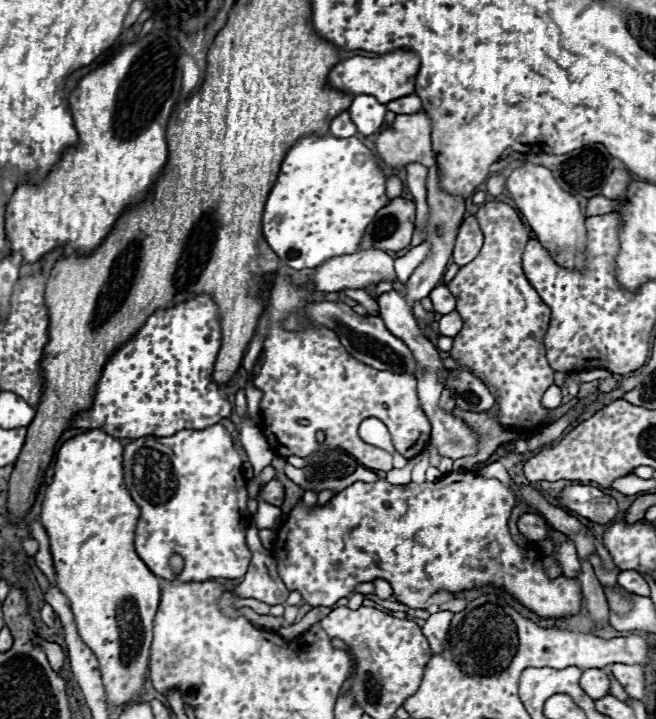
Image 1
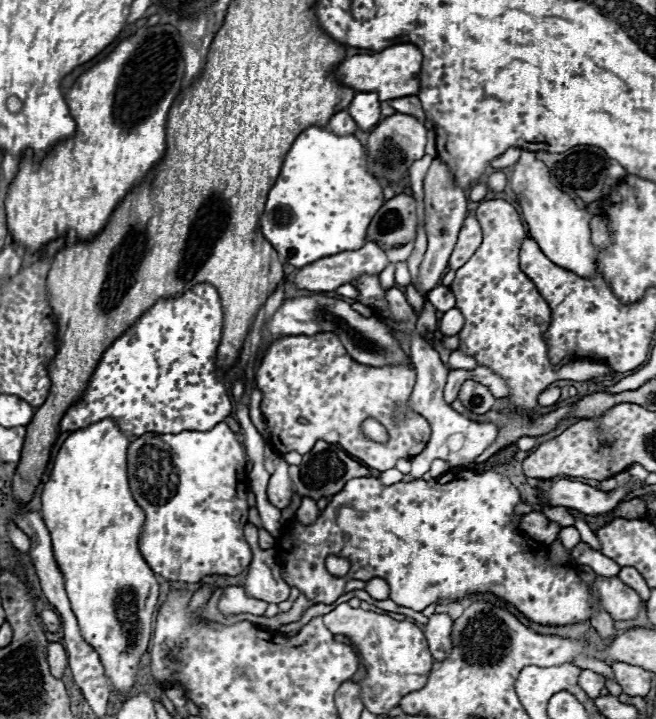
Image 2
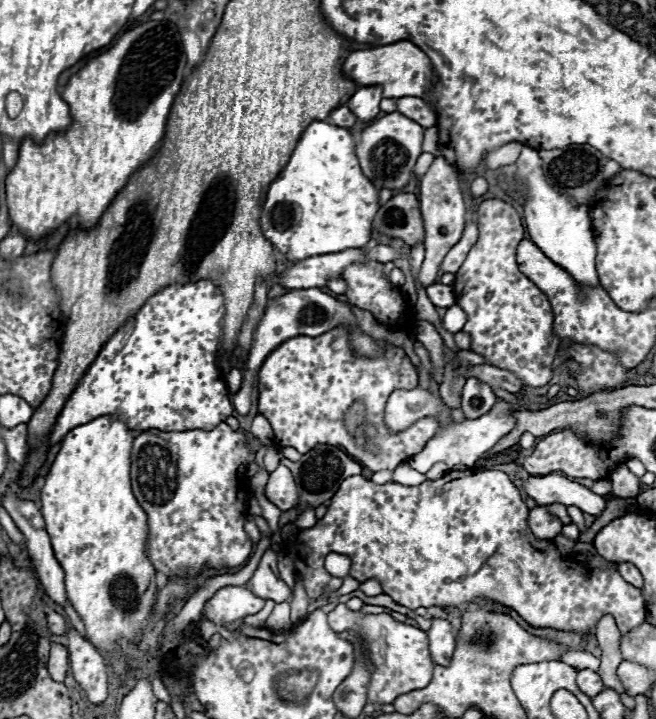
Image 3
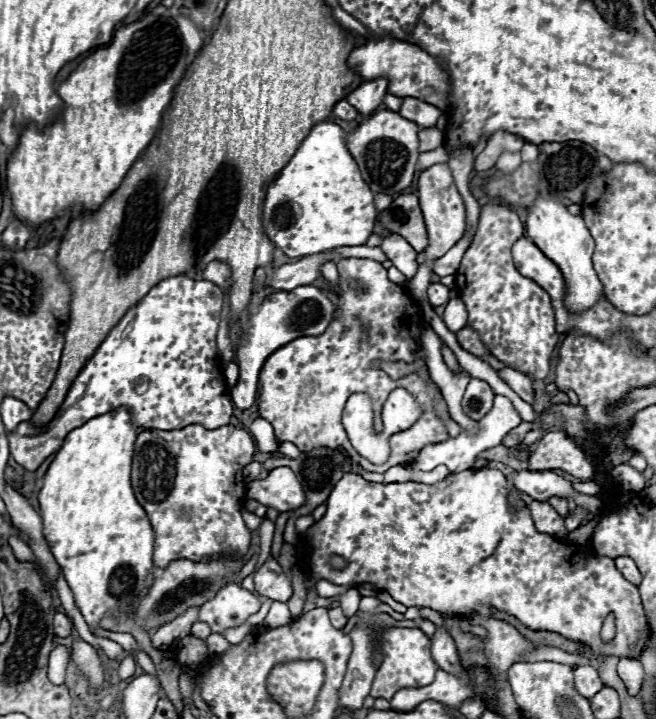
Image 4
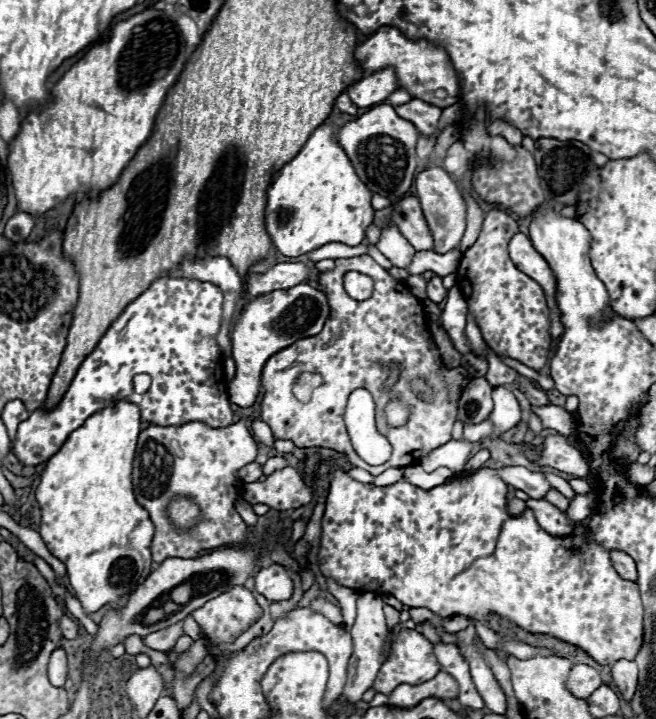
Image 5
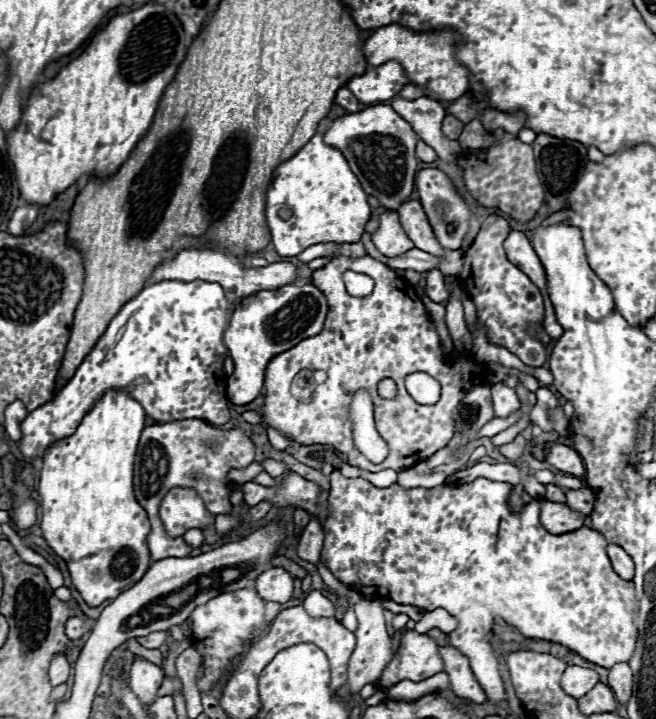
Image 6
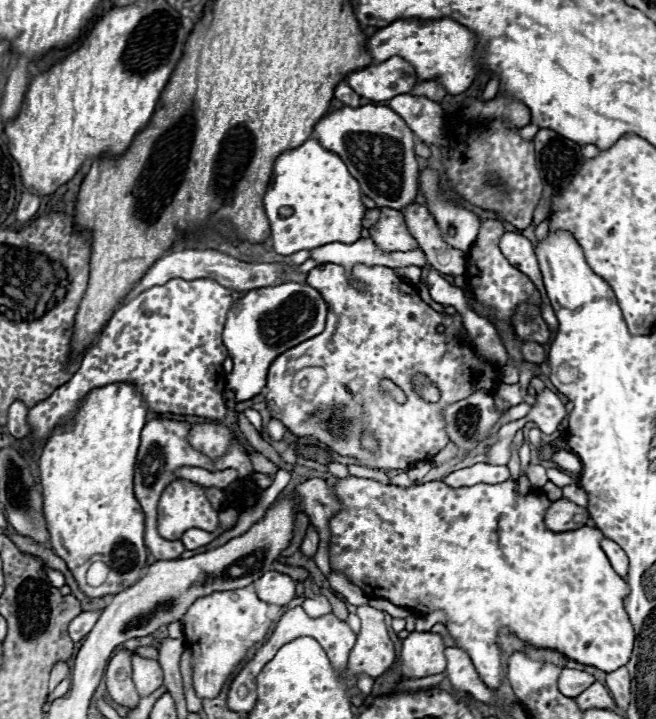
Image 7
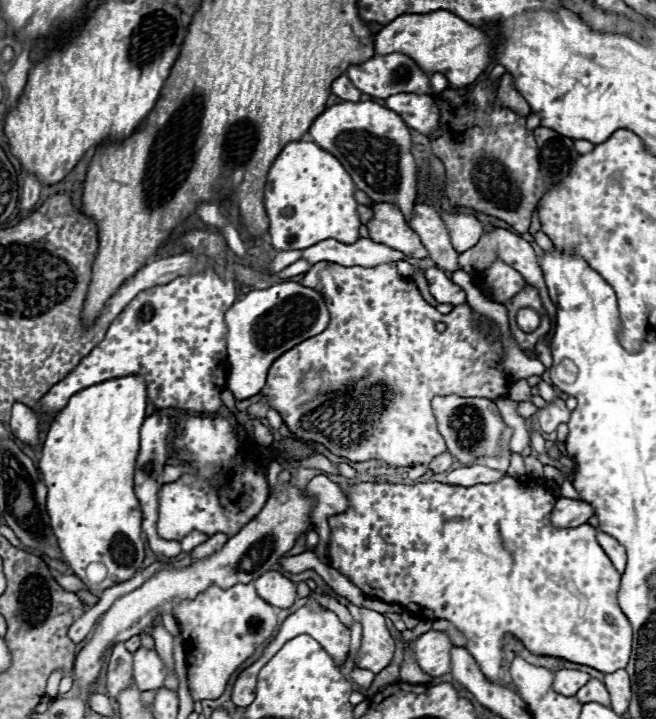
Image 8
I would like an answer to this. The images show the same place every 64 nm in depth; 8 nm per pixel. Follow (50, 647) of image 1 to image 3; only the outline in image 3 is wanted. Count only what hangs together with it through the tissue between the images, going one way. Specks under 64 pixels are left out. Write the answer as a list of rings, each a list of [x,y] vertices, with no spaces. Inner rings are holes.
[[[52,644],[48,658],[48,672],[56,682],[62,682],[68,670],[68,650],[62,644]]]

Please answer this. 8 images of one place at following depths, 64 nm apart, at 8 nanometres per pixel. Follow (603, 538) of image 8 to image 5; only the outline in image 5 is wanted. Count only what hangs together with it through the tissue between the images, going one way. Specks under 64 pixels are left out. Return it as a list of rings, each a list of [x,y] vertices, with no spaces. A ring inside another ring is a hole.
[[[610,552],[610,556],[612,556],[612,564],[614,564],[616,572],[618,572],[624,580],[632,580],[632,582],[638,580],[636,564],[634,564],[634,560],[632,560],[628,554],[624,554],[624,552]]]

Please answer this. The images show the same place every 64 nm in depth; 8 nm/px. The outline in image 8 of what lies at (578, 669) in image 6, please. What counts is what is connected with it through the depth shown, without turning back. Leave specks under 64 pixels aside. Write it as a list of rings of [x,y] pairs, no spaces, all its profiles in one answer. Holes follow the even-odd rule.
[[[558,670],[554,678],[554,690],[564,696],[574,696],[592,676],[580,670]]]

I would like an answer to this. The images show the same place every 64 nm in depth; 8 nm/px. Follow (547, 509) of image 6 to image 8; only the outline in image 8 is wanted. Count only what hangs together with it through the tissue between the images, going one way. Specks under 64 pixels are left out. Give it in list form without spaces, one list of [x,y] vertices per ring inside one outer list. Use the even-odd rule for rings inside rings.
[[[558,498],[550,514],[550,524],[556,528],[576,528],[580,524],[586,524],[592,514],[594,514],[594,508],[584,500]]]

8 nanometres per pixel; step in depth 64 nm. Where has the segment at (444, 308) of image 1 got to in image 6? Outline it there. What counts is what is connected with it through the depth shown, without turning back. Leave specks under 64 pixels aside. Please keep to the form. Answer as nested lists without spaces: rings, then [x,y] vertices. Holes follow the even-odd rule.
[[[432,270],[428,272],[428,284],[426,284],[426,294],[430,296],[430,300],[434,302],[448,302],[450,298],[450,292],[448,292],[448,286],[444,284],[444,274],[438,272],[438,270]]]

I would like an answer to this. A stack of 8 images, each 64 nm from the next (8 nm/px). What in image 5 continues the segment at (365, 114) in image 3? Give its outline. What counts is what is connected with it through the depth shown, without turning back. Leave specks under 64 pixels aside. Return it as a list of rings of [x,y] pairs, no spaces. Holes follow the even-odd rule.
[[[386,68],[352,84],[348,88],[348,96],[358,108],[368,110],[376,104],[382,104],[394,90],[396,90],[396,74],[394,70]]]

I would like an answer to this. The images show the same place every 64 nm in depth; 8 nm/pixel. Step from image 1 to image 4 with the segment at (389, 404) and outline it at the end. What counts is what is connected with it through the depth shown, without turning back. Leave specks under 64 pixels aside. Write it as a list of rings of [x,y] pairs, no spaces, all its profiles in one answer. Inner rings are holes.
[[[346,258],[338,264],[340,286],[334,288],[338,294],[338,310],[334,322],[326,328],[326,336],[304,336],[288,342],[278,348],[262,366],[260,372],[260,396],[258,408],[260,416],[266,418],[276,432],[278,442],[292,442],[300,448],[300,452],[326,446],[341,449],[349,459],[360,464],[368,472],[386,472],[392,466],[408,464],[416,458],[416,454],[432,442],[442,442],[448,438],[448,432],[440,418],[436,418],[432,408],[432,390],[418,378],[418,374],[408,374],[400,380],[392,380],[384,370],[380,370],[378,362],[414,362],[414,356],[424,360],[422,342],[420,342],[420,326],[422,314],[416,300],[406,292],[404,286],[398,286],[388,280],[386,268],[368,258]],[[350,282],[362,282],[362,290],[354,290]],[[304,382],[318,382],[310,394],[302,394]],[[394,388],[406,388],[414,396],[422,398],[424,414],[418,422],[398,434],[390,436],[390,458],[386,464],[373,465],[360,454],[354,454],[352,444],[342,428],[342,410],[346,400],[352,394],[368,394],[374,408],[374,430],[382,432],[382,404]]]

